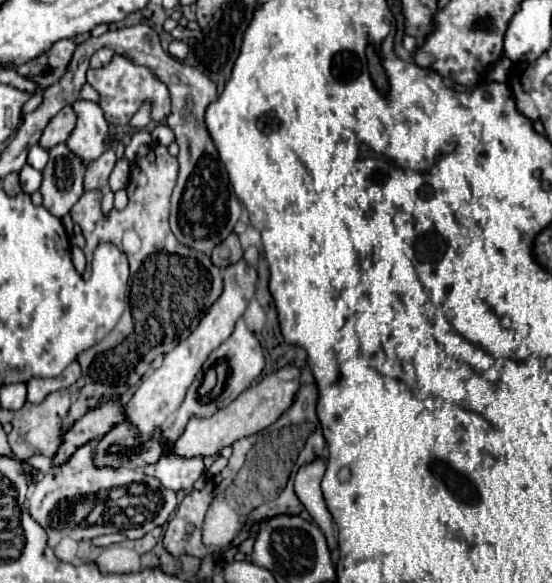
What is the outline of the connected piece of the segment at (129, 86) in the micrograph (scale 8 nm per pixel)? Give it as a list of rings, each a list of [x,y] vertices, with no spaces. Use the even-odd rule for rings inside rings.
[[[115,54],[115,58],[107,66],[99,70],[87,70],[87,82],[99,92],[99,106],[103,108],[105,120],[111,126],[127,126],[127,122],[141,108],[143,102],[151,104],[153,122],[163,122],[171,112],[171,100],[169,100],[167,86],[153,74],[151,68],[137,66],[127,56]]]

